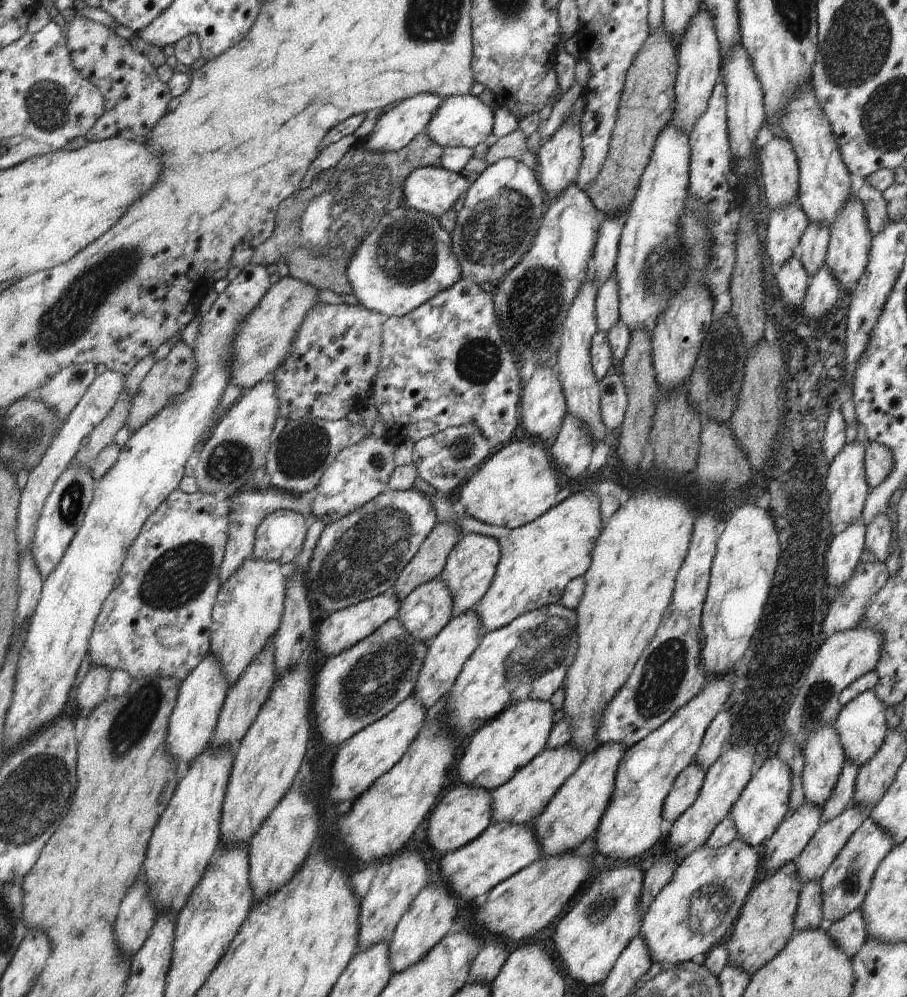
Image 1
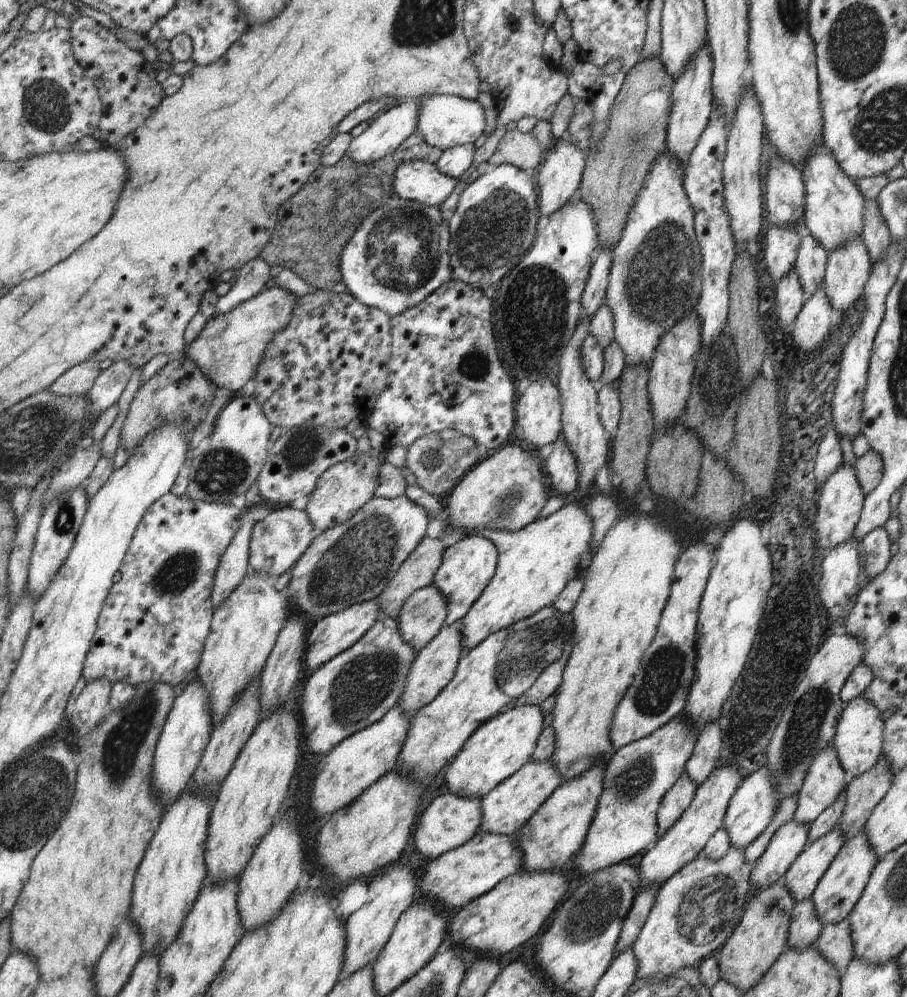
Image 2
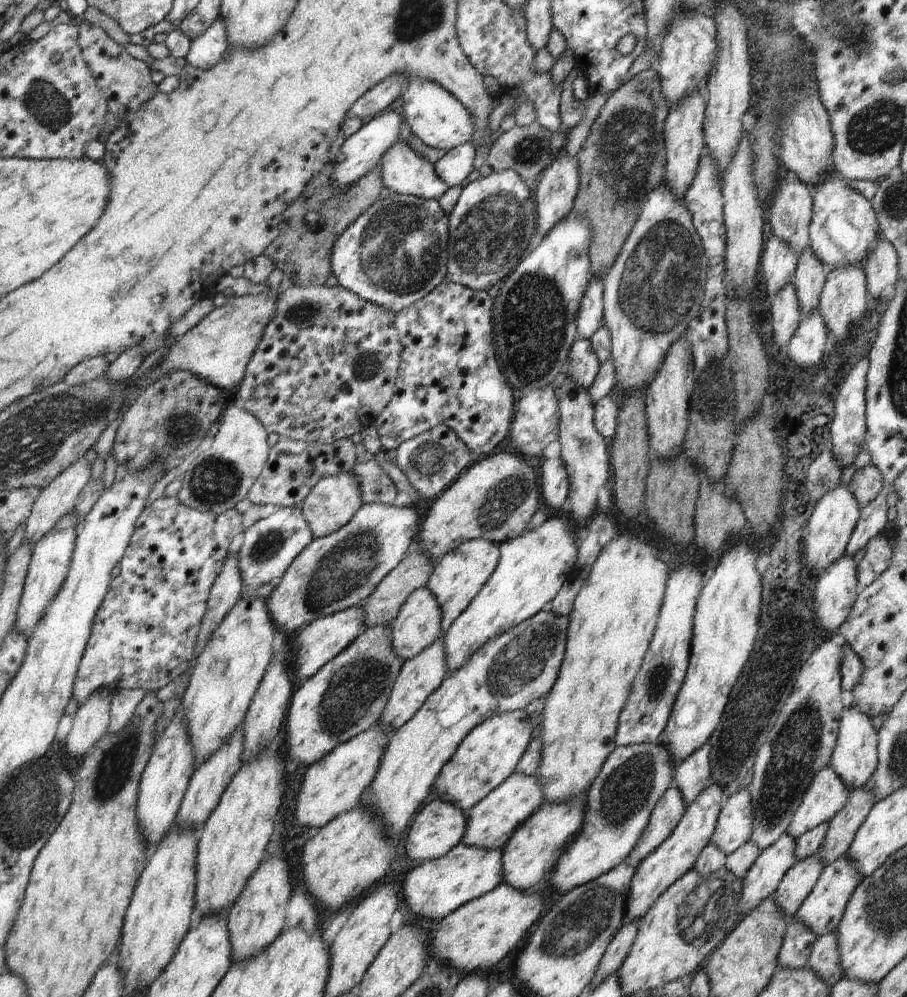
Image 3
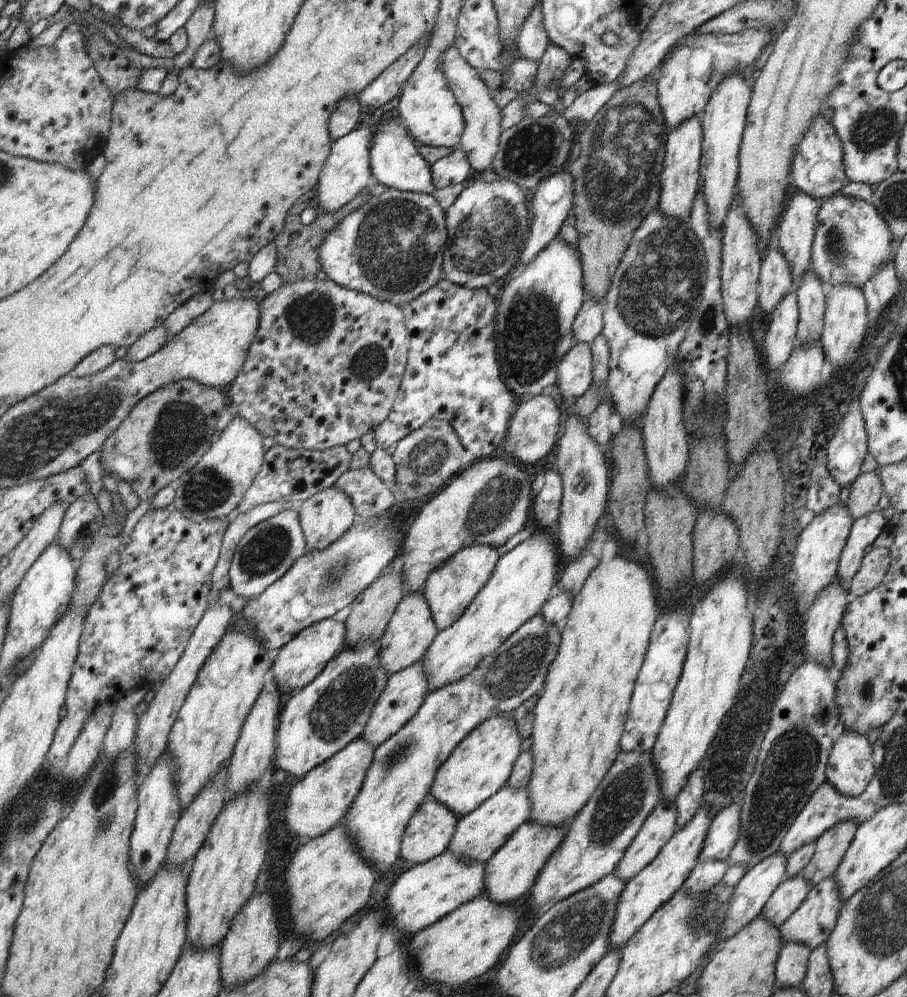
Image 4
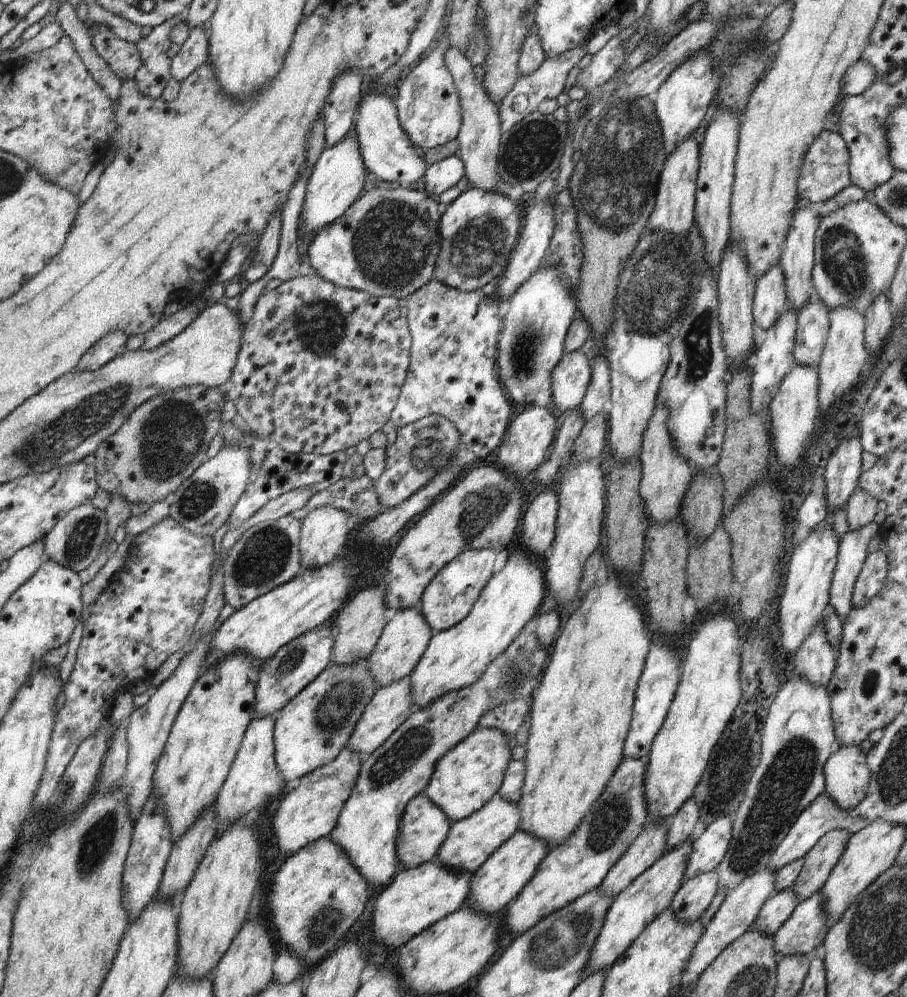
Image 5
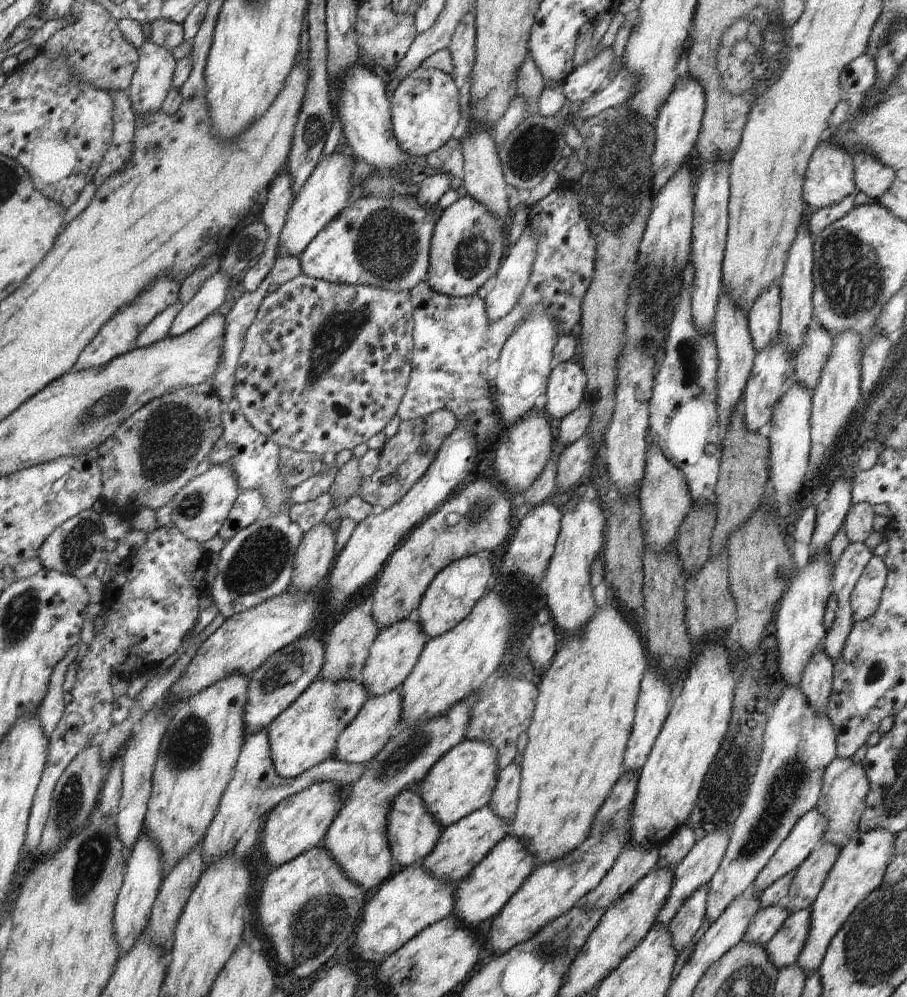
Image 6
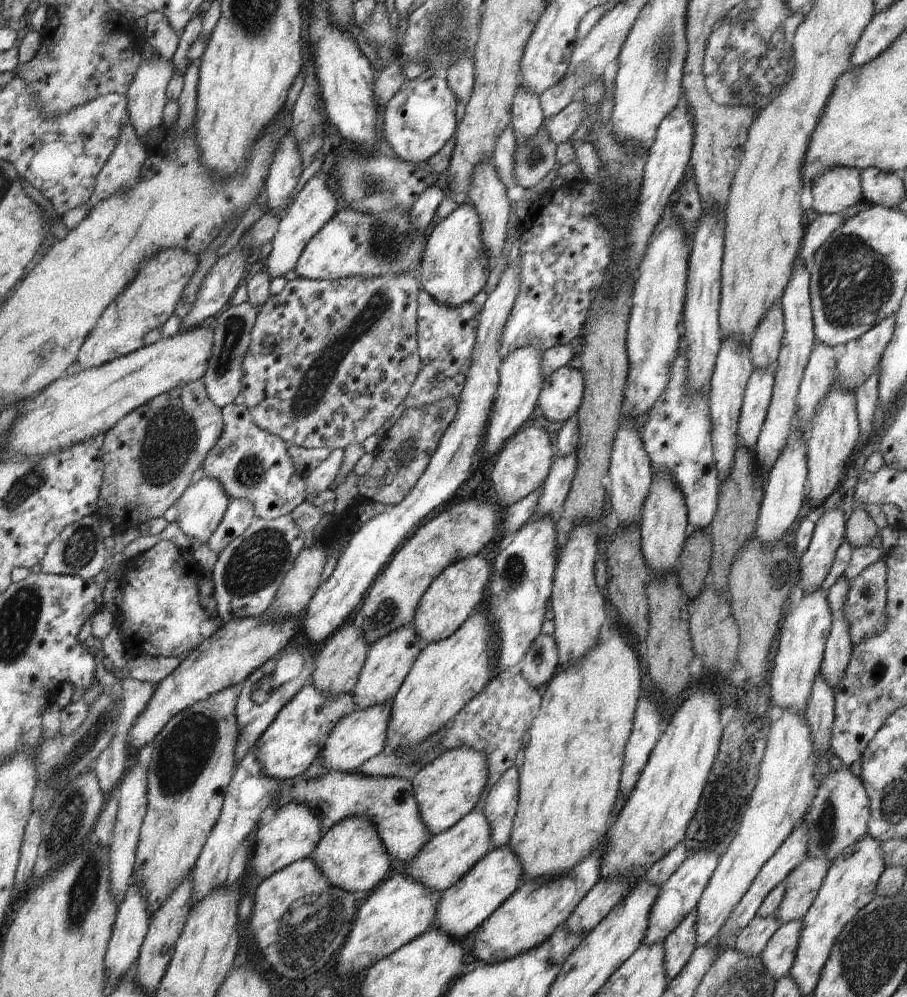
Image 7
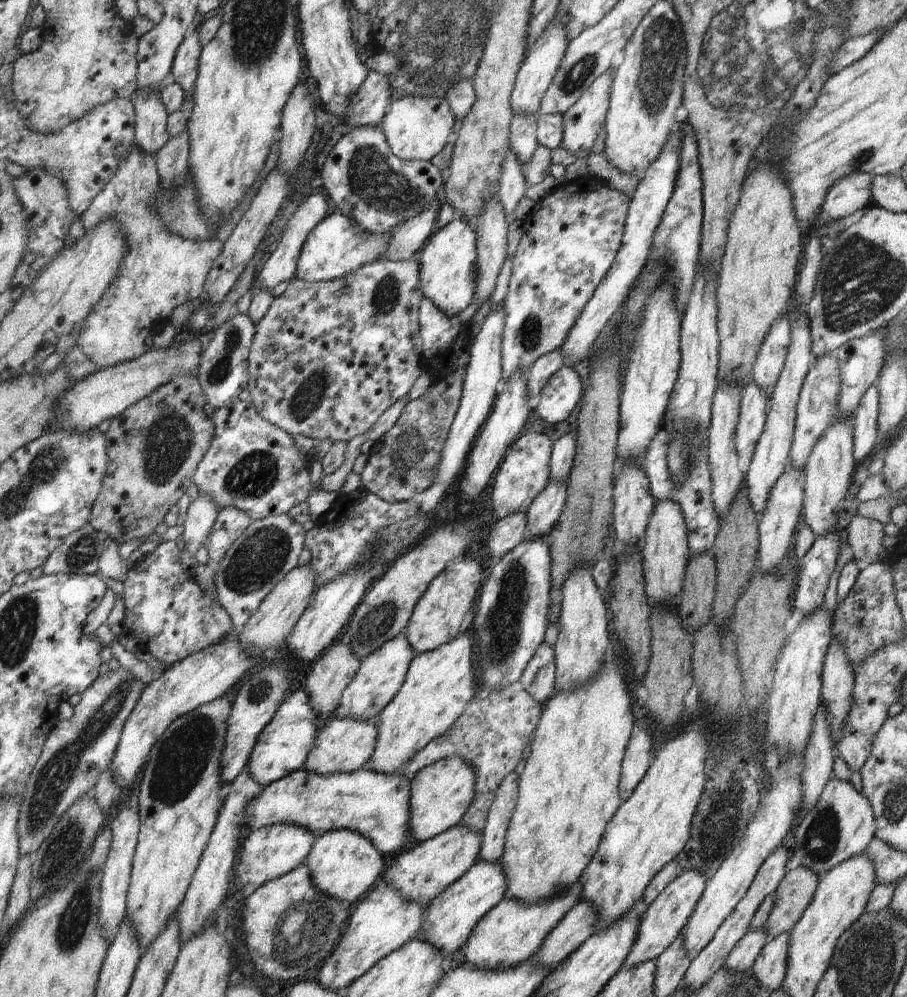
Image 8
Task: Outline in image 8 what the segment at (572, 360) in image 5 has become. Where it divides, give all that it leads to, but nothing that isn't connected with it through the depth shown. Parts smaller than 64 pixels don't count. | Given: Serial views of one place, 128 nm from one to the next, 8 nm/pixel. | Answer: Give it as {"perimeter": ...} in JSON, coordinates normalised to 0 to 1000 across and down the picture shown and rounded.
{"perimeter":[[[621,368],[611,373],[588,407],[595,419],[615,425],[628,418],[643,397],[646,385],[633,369]]]}

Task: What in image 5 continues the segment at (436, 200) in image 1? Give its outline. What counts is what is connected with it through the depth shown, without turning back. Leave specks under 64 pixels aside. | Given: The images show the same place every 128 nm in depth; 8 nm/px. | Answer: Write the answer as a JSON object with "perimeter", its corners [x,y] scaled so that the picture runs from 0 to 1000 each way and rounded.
{"perimeter":[[[415,92],[399,95],[389,134],[395,138],[398,158],[409,179],[440,185],[441,188],[463,188],[472,166],[443,130],[437,106],[429,96]]]}

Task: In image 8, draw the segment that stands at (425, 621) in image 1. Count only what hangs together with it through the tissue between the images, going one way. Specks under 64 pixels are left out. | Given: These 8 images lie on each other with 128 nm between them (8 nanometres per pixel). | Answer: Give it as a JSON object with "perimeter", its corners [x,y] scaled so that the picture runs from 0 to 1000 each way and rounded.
{"perimeter":[[[445,634],[439,636],[437,640],[423,644],[419,650],[415,650],[410,656],[400,661],[398,670],[379,692],[374,710],[369,713],[368,718],[390,720],[390,722],[416,720],[443,690],[456,658],[456,650],[452,648]]]}

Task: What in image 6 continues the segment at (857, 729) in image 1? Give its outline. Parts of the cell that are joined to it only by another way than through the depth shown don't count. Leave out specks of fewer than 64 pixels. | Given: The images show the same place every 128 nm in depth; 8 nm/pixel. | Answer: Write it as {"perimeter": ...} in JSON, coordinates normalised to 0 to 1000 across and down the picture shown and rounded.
{"perimeter":[[[920,760],[915,767],[908,772],[904,802],[899,810],[913,822],[913,828],[908,832],[907,845],[917,845],[928,852],[937,841],[945,836],[946,824],[955,812],[958,783],[955,772],[949,766],[940,764],[939,760]]]}

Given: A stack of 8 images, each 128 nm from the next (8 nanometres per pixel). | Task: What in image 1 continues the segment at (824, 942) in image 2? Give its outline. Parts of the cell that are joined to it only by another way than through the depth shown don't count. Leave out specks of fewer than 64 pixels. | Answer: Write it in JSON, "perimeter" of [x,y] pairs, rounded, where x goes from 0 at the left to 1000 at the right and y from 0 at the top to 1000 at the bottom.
{"perimeter":[[[949,913],[939,914],[928,923],[916,926],[912,931],[912,938],[939,961],[950,947],[956,943],[954,925]]]}

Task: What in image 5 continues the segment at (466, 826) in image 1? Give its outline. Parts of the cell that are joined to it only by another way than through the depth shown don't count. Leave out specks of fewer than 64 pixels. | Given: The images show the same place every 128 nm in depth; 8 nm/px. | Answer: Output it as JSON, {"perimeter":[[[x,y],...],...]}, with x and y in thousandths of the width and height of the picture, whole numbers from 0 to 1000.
{"perimeter":[[[463,795],[459,800],[454,800],[441,822],[440,839],[437,845],[438,864],[450,871],[458,871],[463,867],[477,864],[496,835],[497,826],[498,822],[469,797]]]}

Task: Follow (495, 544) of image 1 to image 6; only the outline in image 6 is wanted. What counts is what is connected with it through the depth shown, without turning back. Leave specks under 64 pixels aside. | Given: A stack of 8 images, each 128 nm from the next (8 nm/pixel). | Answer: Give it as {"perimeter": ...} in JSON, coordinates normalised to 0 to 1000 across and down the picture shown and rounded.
{"perimeter":[[[537,555],[517,557],[494,566],[476,582],[461,610],[461,624],[470,639],[476,641],[495,634],[520,614],[527,602],[536,596],[538,584],[547,573],[547,565]]]}

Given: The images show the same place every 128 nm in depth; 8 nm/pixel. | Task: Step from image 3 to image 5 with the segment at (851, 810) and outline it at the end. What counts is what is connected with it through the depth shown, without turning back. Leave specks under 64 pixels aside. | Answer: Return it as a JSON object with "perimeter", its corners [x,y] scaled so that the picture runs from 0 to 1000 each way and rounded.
{"perimeter":[[[917,832],[889,857],[882,878],[872,890],[880,899],[880,906],[891,903],[908,890],[937,841],[937,835],[933,832]]]}

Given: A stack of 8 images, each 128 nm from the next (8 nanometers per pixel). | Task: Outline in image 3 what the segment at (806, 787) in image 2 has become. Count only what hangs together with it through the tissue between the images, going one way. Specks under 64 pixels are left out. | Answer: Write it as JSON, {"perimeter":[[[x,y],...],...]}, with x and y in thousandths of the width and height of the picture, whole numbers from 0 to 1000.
{"perimeter":[[[915,768],[904,771],[895,781],[867,836],[878,843],[906,825],[914,825],[931,810],[936,797],[937,790]]]}

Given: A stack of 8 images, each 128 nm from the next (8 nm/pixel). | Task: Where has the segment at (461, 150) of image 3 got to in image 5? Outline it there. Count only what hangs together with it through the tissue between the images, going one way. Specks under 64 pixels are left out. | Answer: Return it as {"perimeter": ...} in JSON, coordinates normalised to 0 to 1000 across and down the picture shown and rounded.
{"perimeter":[[[499,155],[472,166],[463,189],[471,196],[482,199],[492,191],[503,188],[512,177],[513,170],[509,160],[505,155]]]}

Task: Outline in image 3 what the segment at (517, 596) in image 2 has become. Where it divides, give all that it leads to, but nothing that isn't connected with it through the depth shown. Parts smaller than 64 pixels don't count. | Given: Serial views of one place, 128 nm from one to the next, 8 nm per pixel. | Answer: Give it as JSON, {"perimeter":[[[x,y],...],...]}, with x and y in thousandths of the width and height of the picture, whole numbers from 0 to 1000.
{"perimeter":[[[606,516],[594,530],[549,546],[550,563],[547,572],[516,610],[513,610],[498,628],[488,635],[494,674],[492,679],[510,669],[541,640],[556,636],[594,615],[598,608],[615,596],[622,584],[635,577],[635,534],[635,528],[624,516]]]}

